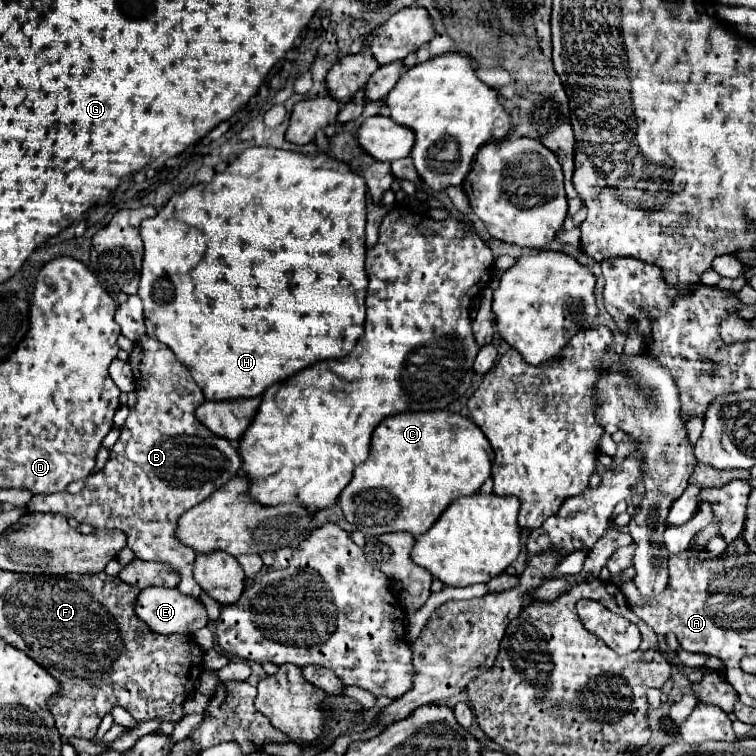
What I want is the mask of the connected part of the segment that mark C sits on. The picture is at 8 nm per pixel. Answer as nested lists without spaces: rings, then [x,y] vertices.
[[[410,411],[386,417],[372,435],[368,459],[354,469],[350,485],[340,493],[340,507],[348,523],[366,537],[408,531],[414,537],[424,535],[442,511],[462,495],[474,495],[490,477],[494,465],[494,449],[482,429],[468,417],[452,411]]]

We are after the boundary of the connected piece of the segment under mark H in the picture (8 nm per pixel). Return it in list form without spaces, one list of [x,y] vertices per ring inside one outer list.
[[[250,147],[242,151],[238,159],[222,173],[216,173],[208,185],[198,183],[182,193],[172,195],[172,199],[156,213],[156,217],[142,221],[140,235],[144,241],[144,263],[138,295],[144,303],[146,333],[166,343],[176,353],[176,357],[190,369],[192,379],[198,383],[208,401],[258,397],[270,385],[288,379],[312,363],[346,357],[364,335],[364,297],[368,285],[368,275],[364,269],[364,227],[366,183],[362,183],[362,175],[354,175],[346,163],[338,163],[336,159],[330,159],[330,155],[322,153],[306,155],[274,147]]]

